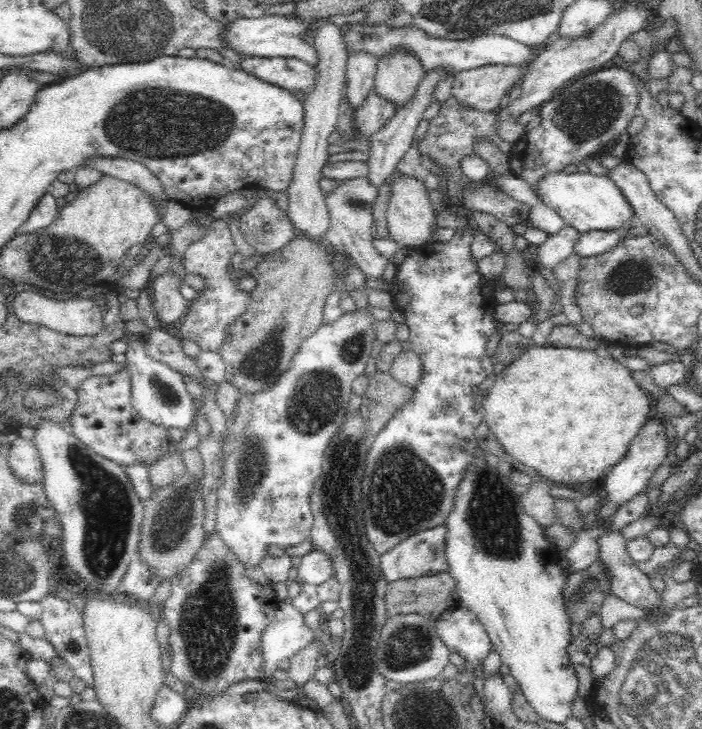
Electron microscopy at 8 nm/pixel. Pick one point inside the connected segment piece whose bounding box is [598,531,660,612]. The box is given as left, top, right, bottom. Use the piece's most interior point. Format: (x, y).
(627, 582)

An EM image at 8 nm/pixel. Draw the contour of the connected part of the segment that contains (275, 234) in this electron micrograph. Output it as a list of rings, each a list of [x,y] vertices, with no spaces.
[[[264,196],[256,200],[252,207],[247,208],[238,218],[239,228],[245,240],[254,246],[256,252],[265,255],[286,246],[297,234],[292,219],[288,217],[287,211],[278,207],[278,204],[270,197]]]

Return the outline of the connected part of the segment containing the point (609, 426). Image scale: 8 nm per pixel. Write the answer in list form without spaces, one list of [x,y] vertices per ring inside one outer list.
[[[530,346],[520,358],[514,360],[506,368],[496,376],[494,386],[488,390],[483,400],[483,420],[492,431],[498,442],[503,447],[505,454],[512,459],[518,460],[530,468],[534,468],[542,477],[546,477],[549,481],[554,481],[556,484],[564,486],[577,487],[579,484],[601,478],[604,474],[611,471],[611,468],[626,456],[627,450],[632,444],[632,440],[638,434],[638,431],[643,427],[643,424],[652,415],[650,394],[642,389],[634,379],[632,379],[632,371],[625,366],[623,361],[616,361],[610,356],[599,356],[596,351],[584,350],[579,348],[566,348],[556,346]]]

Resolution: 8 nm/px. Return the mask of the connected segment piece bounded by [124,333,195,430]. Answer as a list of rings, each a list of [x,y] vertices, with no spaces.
[[[127,335],[128,350],[125,352],[125,366],[130,377],[131,407],[152,424],[164,425],[166,428],[184,428],[187,430],[193,422],[193,400],[184,383],[184,374],[168,365],[160,364],[155,358],[149,357],[143,346],[144,337]]]

